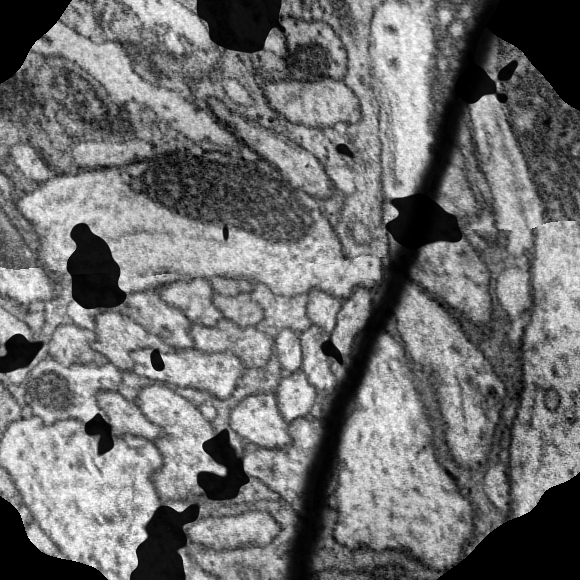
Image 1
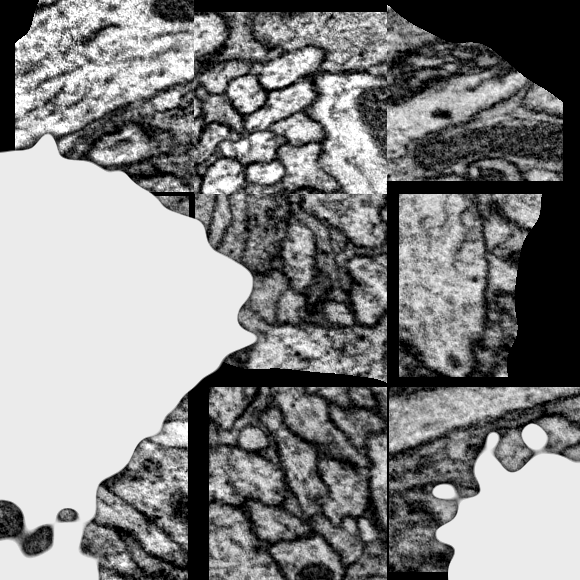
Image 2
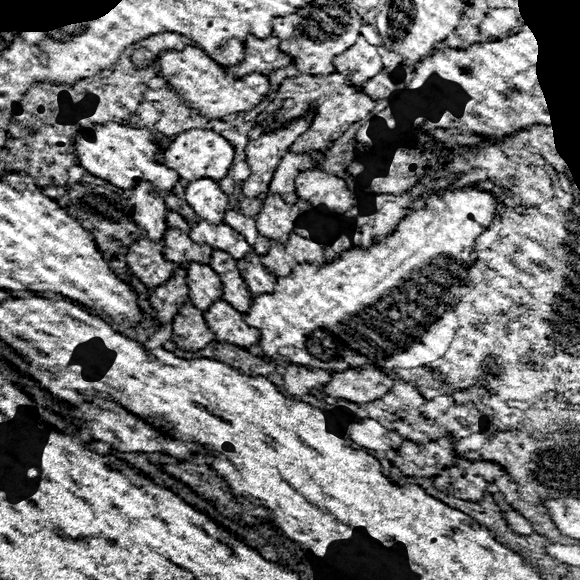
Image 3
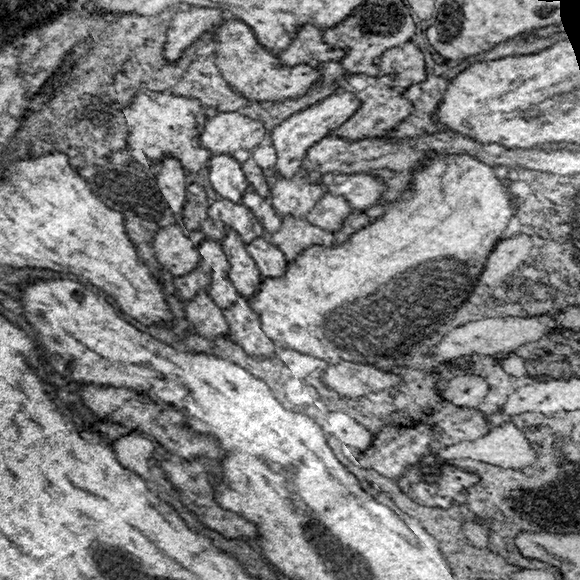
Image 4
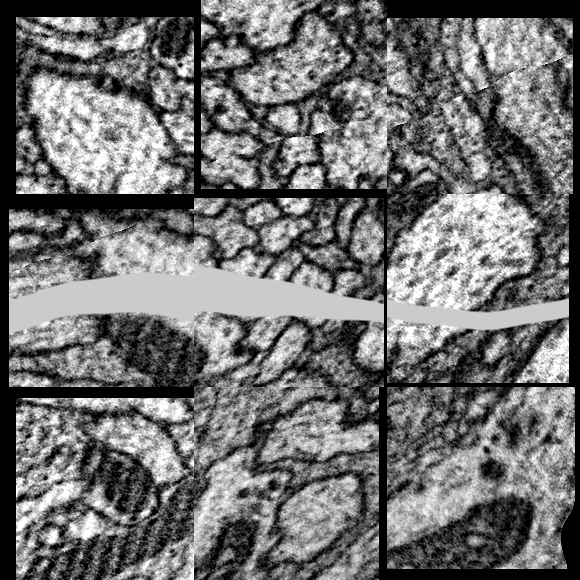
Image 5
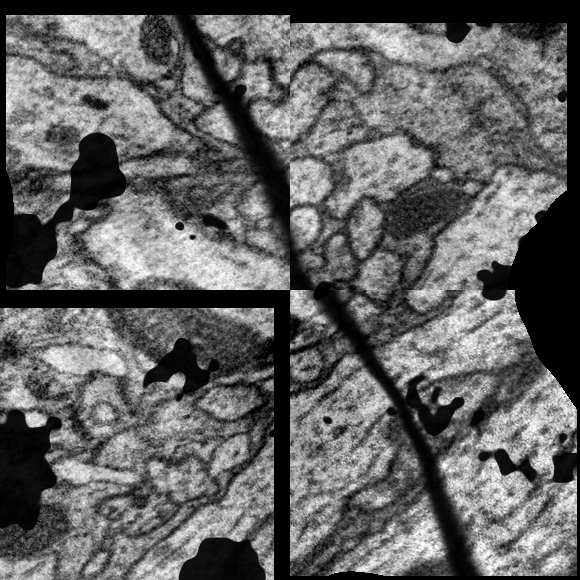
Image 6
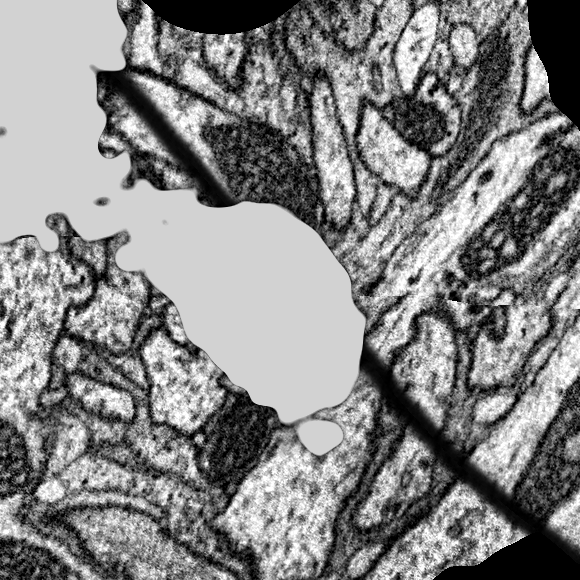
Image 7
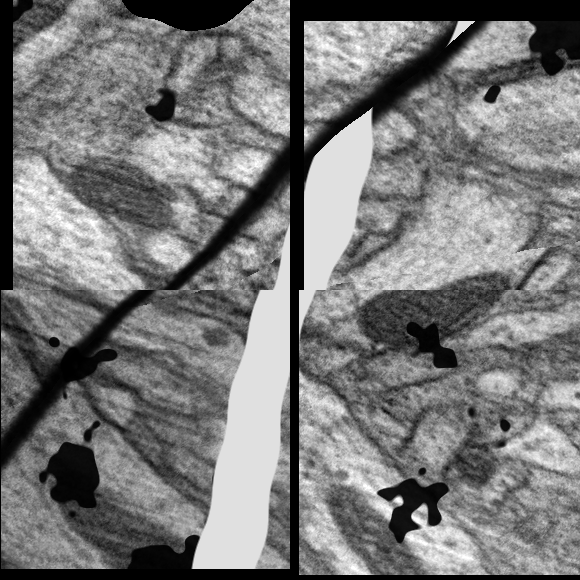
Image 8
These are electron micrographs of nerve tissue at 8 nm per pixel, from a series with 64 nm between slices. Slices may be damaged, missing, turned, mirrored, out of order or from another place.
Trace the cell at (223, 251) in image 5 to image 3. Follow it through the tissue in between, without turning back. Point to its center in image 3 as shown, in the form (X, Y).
(282, 259)

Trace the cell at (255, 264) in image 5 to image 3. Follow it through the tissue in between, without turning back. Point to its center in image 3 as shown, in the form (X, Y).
(259, 281)

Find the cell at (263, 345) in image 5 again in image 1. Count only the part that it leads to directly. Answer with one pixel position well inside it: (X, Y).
(352, 320)

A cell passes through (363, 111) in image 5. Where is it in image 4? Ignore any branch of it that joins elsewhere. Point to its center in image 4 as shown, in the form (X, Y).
(161, 125)

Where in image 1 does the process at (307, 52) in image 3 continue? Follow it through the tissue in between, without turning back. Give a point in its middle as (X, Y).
(54, 391)

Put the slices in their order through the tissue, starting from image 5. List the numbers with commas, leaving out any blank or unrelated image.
5, 2, 7, 1, 8, 4, 6, 3

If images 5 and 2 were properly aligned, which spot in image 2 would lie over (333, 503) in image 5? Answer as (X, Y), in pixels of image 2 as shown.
(515, 454)

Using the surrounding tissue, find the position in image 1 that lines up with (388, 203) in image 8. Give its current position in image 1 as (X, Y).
(185, 300)

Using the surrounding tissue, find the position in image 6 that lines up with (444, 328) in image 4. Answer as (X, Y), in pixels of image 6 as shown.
(129, 349)

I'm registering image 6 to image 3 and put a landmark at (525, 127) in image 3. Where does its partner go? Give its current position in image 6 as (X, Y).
(48, 177)

